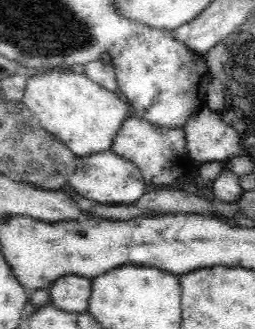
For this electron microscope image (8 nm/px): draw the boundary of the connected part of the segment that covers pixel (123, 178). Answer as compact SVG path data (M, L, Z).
M112 150L78 157L75 173L69 178L69 183L83 197L93 199L97 204L113 206L137 201L145 193L146 186L139 168Z

